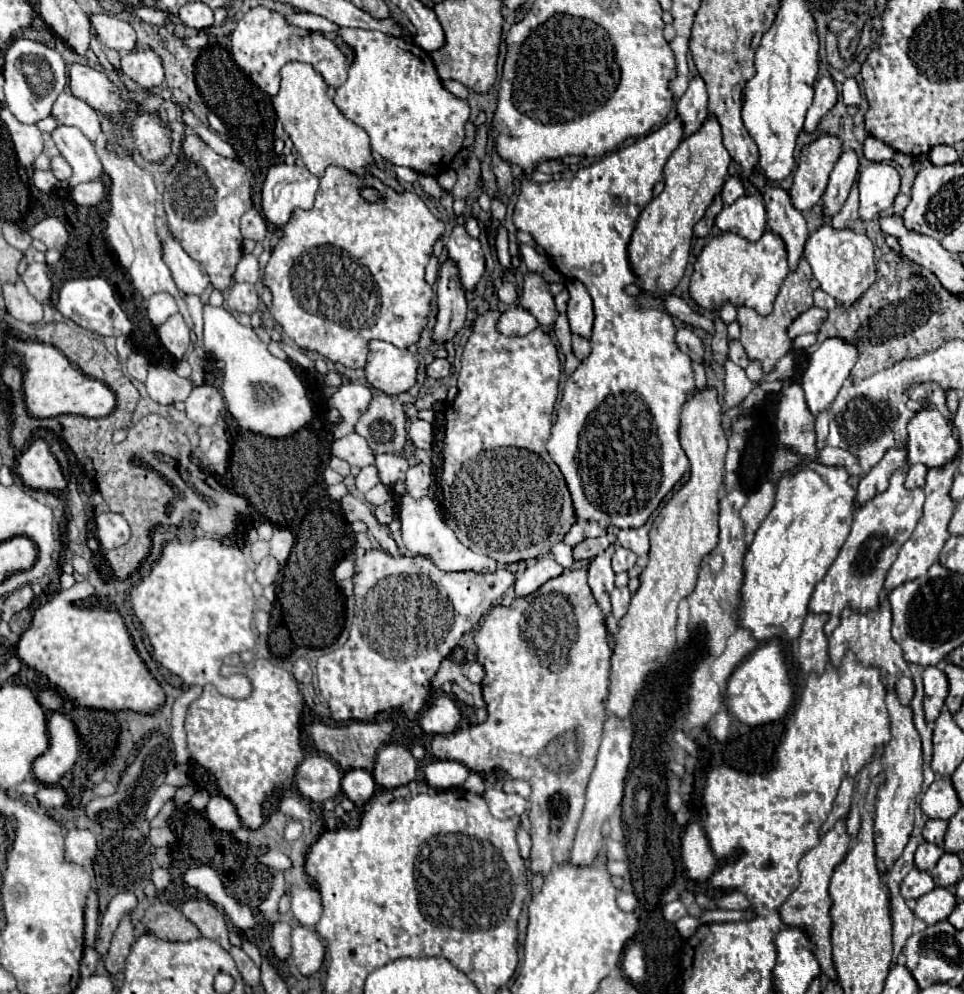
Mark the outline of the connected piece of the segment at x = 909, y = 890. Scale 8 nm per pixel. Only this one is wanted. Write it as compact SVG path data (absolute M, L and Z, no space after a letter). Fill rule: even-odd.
M913 869L907 873L907 877L901 883L901 895L905 899L919 899L921 895L929 893L933 887L935 887L935 883L929 873Z

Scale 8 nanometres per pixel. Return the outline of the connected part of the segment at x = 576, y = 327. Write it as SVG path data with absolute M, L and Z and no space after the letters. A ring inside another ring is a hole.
M575 279L567 281L565 285L567 285L567 291L571 295L569 307L567 307L571 333L581 335L581 337L591 337L591 329L593 329L593 303L591 303L591 297L589 297L587 289Z

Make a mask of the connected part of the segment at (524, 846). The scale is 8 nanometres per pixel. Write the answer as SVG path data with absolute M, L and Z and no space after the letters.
M519 825L517 841L519 841L519 847L521 847L521 857L527 859L529 857L529 849L531 849L531 837L529 837L529 833L527 833L527 829L523 825Z

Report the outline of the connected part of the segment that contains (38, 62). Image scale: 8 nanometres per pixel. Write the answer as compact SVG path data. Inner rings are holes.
M19 37L9 45L5 53L3 77L5 77L5 101L9 105L9 111L21 123L37 123L39 119L45 119L51 113L57 95L65 89L67 67L59 51L47 47L45 43Z

